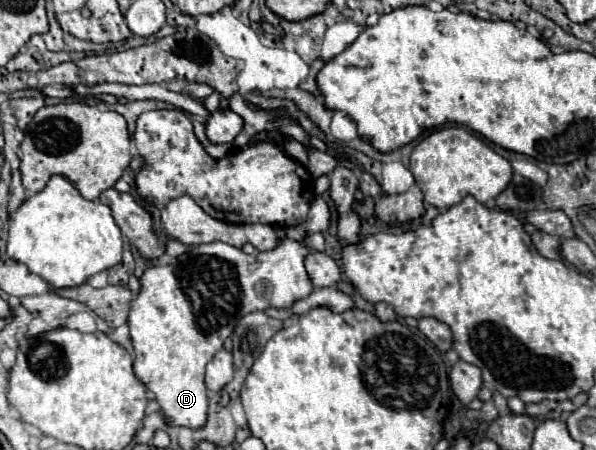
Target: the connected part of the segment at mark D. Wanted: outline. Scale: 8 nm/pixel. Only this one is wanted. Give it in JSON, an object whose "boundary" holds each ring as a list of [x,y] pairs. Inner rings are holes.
{"boundary":[[[283,240],[269,252],[245,254],[241,248],[225,242],[193,246],[189,254],[177,258],[175,264],[151,266],[141,278],[141,292],[131,302],[129,330],[135,350],[133,372],[155,394],[169,426],[201,428],[207,422],[207,388],[203,382],[207,362],[223,348],[223,340],[233,332],[237,320],[249,312],[273,308],[291,308],[297,300],[313,292],[313,284],[303,266],[309,250],[301,242]]]}

